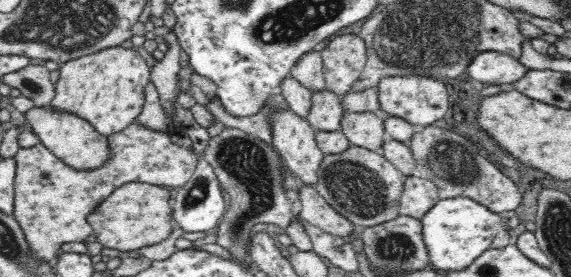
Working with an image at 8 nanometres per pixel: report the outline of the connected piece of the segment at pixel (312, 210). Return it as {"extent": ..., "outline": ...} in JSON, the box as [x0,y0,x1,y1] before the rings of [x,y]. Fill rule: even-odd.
{"extent":[294,184,358,238],"outline":[[[303,184],[297,188],[294,197],[301,201],[298,217],[306,220],[309,224],[318,226],[331,235],[345,238],[349,237],[354,229],[358,229],[353,223],[337,213],[313,185]]]}

